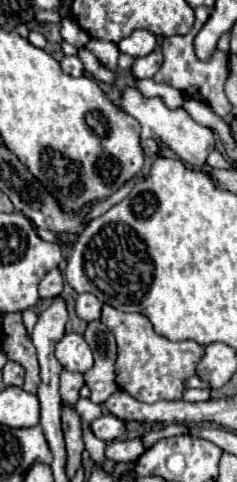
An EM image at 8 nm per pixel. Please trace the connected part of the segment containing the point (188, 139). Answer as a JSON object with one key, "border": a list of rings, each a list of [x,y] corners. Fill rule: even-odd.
{"border":[[[128,87],[128,89],[124,91],[120,107],[140,123],[140,127],[142,127],[140,137],[142,137],[142,139],[148,139],[148,137],[160,139],[160,141],[166,143],[184,163],[188,163],[188,165],[192,165],[192,167],[202,167],[202,165],[206,163],[206,157],[214,151],[214,133],[212,133],[208,127],[198,125],[184,109],[170,111],[170,109],[162,103],[162,99],[158,99],[158,97],[146,99],[138,89],[132,89],[132,87]]]}

